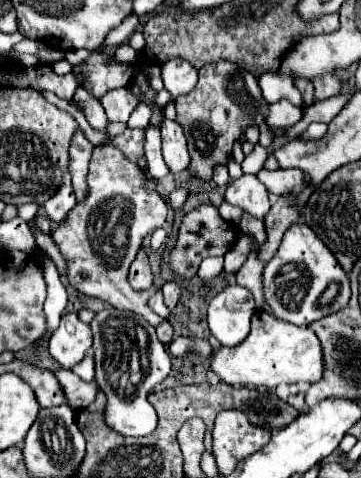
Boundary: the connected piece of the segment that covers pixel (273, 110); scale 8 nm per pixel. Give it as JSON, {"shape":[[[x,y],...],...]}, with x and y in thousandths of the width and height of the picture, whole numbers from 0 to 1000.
{"shape":[[[778,207],[756,220],[745,220],[734,257],[745,270],[778,270],[778,266],[812,266],[834,245],[839,245],[839,232],[828,224],[817,224],[795,207]]]}

